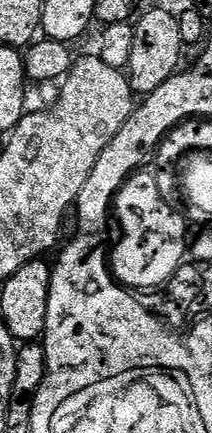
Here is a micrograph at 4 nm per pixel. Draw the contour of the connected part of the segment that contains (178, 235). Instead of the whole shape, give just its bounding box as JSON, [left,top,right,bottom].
[111,170,189,288]

